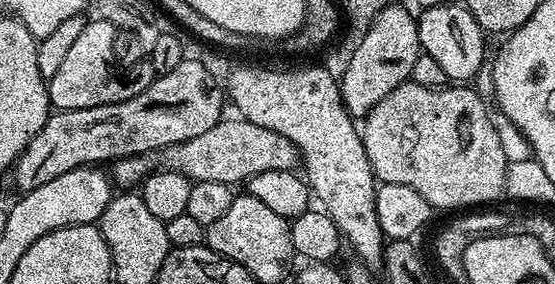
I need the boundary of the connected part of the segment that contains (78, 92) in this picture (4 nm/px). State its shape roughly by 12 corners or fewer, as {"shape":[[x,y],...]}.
{"shape":[[85,21],[47,79],[56,110],[98,108],[137,95],[111,62],[118,31]]}

